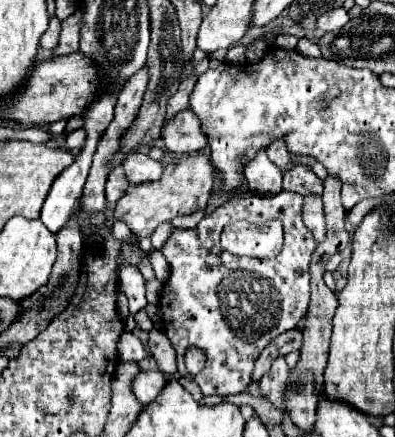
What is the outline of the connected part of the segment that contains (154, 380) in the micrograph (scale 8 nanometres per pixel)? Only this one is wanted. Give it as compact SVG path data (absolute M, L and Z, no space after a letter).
M143 370L141 374L137 374L137 380L133 382L133 392L141 404L149 404L163 390L165 382L167 380L159 370Z

